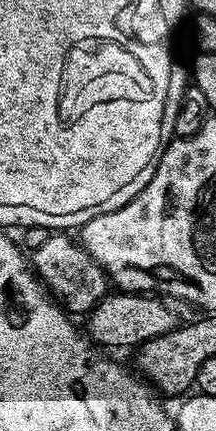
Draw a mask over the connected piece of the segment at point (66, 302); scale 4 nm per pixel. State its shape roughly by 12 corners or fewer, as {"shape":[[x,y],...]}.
{"shape":[[50,233],[32,270],[71,316],[108,294],[77,238]]}

